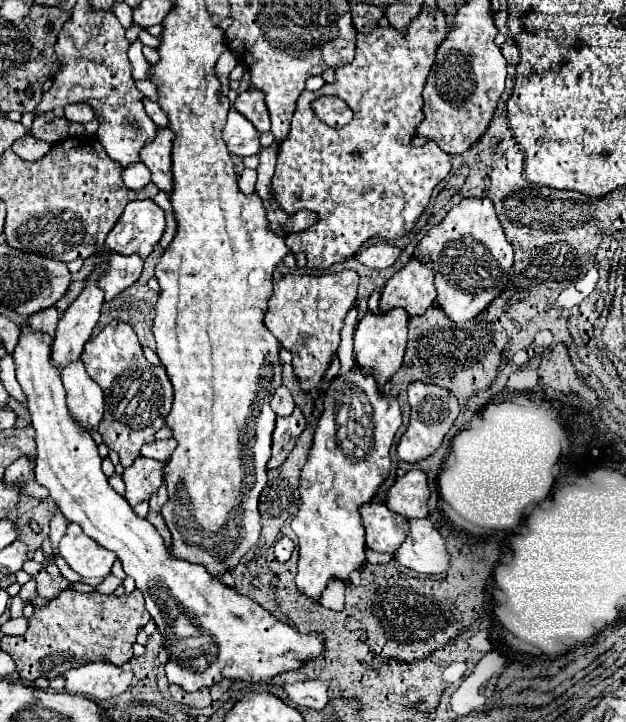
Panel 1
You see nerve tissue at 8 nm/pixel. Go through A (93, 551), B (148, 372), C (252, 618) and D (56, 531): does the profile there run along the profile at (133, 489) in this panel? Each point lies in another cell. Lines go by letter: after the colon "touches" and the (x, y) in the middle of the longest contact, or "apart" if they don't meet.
A: apart
B: touches (133, 461)
C: touches (127, 501)
D: apart

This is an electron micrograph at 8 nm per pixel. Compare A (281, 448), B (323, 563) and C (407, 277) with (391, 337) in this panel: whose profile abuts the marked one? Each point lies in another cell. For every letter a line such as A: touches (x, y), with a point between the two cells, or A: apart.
A: apart
B: touches (372, 375)
C: touches (394, 308)

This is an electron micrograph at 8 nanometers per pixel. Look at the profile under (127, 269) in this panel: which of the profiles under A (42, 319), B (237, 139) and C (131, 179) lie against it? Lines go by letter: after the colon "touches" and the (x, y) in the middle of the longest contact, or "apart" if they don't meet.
A: apart
B: apart
C: apart

